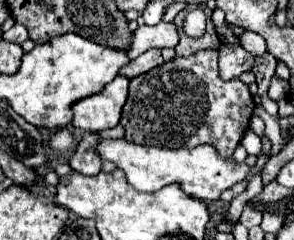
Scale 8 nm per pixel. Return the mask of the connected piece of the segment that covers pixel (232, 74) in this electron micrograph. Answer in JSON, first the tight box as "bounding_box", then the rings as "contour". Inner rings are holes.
{"bounding_box":[220,45,254,81],"contour":[[[222,45],[220,53],[220,77],[224,81],[240,77],[240,73],[250,71],[254,65],[254,55],[250,55],[242,45]]]}

